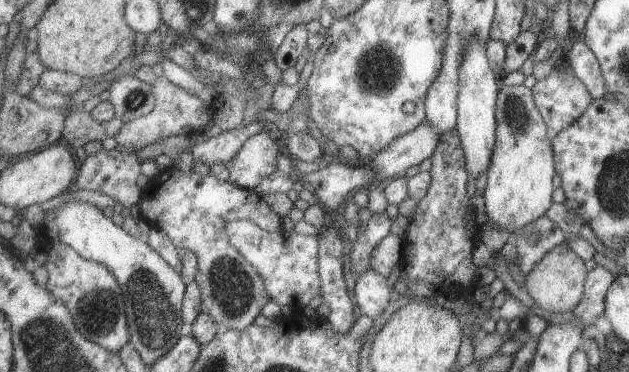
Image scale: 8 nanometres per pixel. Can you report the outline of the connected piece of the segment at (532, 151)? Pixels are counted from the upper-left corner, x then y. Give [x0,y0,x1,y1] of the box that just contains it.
[484,86,554,234]

